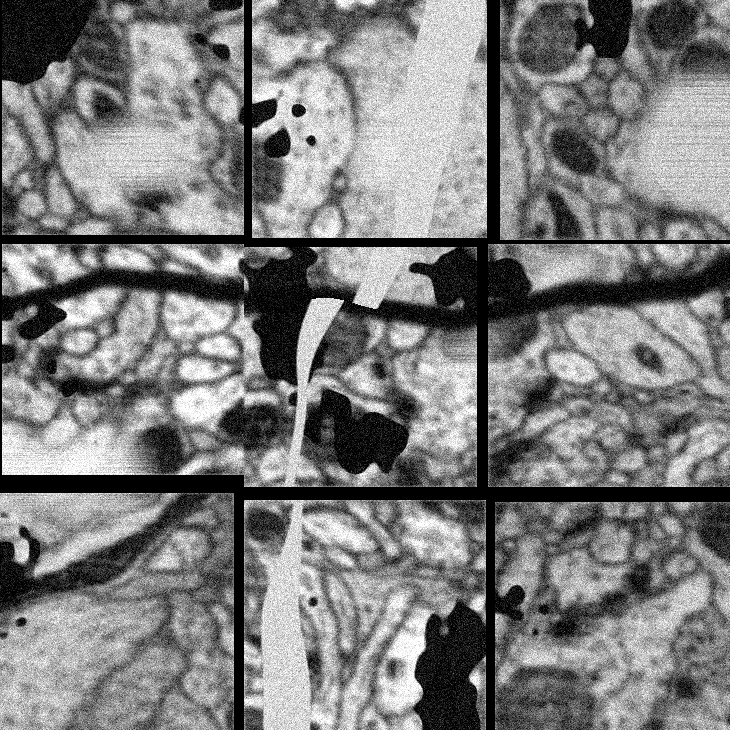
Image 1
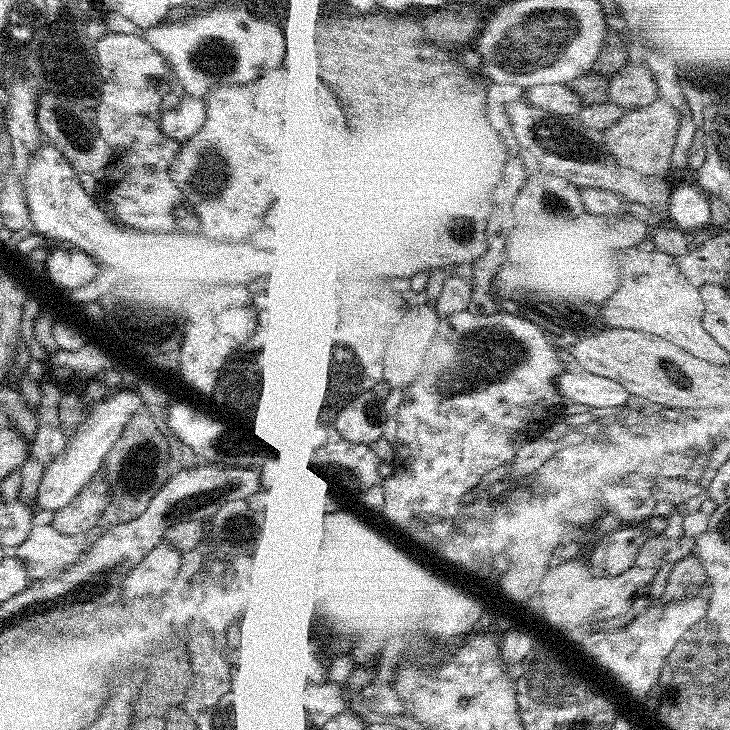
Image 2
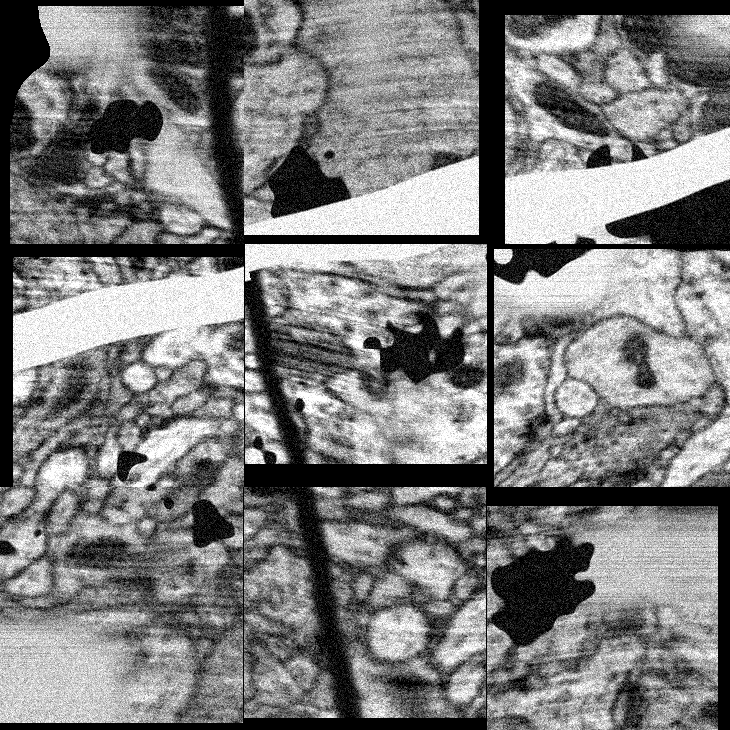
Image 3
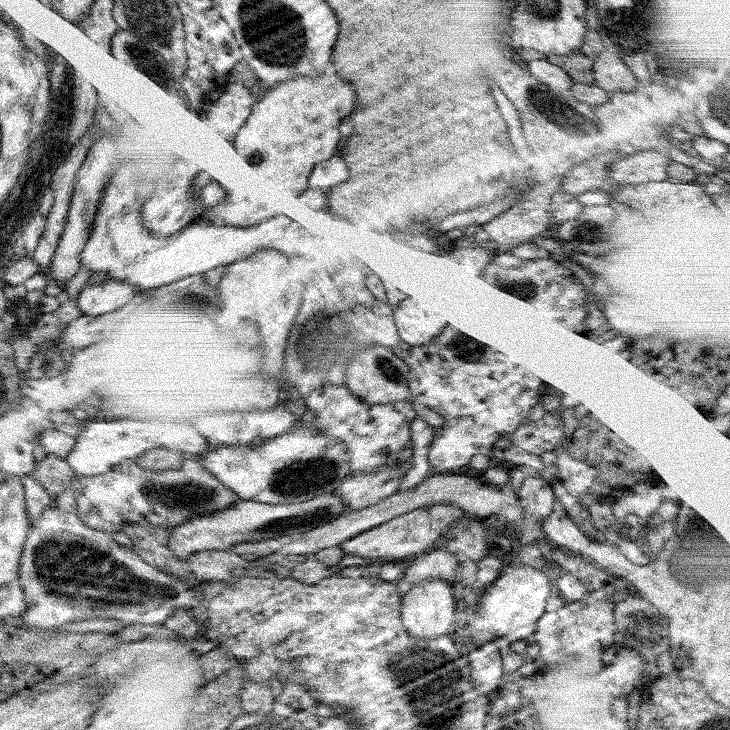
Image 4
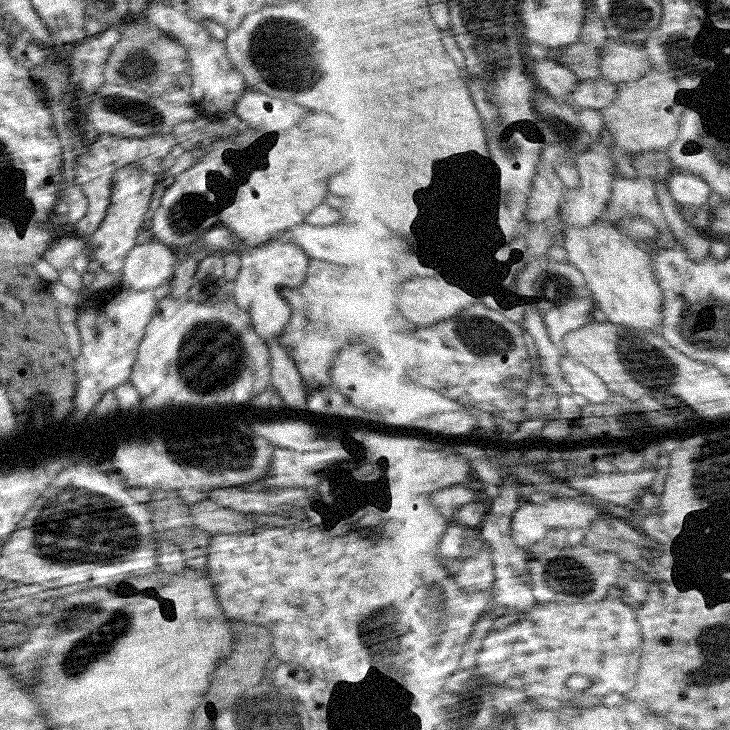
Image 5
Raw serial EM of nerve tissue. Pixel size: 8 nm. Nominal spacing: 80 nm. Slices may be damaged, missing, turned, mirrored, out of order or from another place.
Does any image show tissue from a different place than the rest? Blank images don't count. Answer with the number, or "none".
none

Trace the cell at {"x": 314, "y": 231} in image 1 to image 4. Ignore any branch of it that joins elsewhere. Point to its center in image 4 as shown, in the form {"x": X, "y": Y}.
{"x": 332, "y": 173}

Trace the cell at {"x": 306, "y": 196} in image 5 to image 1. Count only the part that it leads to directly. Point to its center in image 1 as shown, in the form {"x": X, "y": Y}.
{"x": 302, "y": 129}

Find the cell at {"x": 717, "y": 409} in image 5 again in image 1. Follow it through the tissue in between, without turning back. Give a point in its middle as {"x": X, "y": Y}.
{"x": 630, "y": 350}

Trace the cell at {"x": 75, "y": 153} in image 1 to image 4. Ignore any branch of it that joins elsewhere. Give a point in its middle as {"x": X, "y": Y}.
{"x": 188, "y": 250}

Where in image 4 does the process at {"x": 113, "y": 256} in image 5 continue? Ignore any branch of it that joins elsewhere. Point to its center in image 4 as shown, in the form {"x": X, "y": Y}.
{"x": 99, "y": 168}

